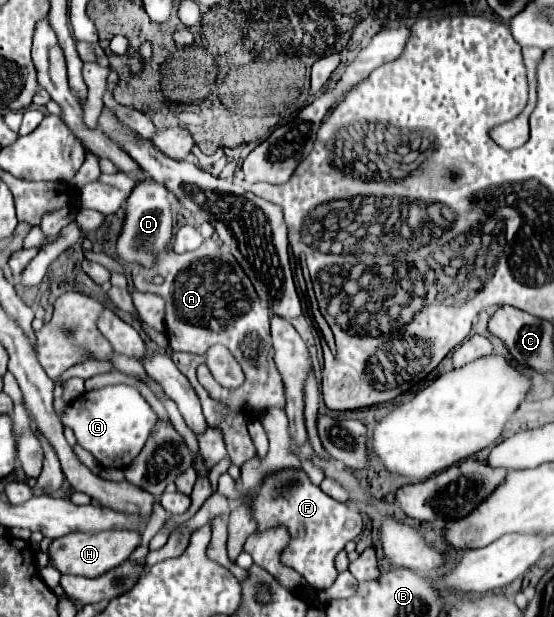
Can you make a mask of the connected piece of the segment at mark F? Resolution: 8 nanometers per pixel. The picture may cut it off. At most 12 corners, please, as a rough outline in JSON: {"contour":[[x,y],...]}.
{"contour":[[303,470],[269,476],[251,500],[257,530],[287,526],[281,562],[313,590],[357,540],[357,508]]}

